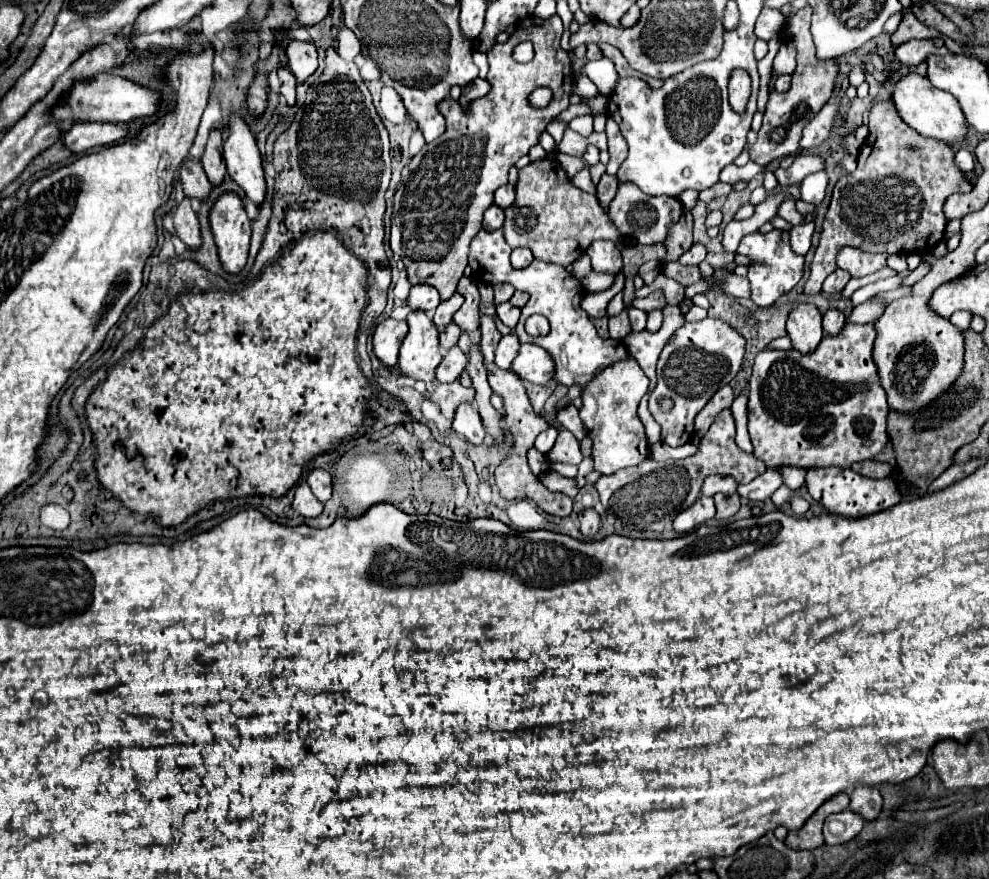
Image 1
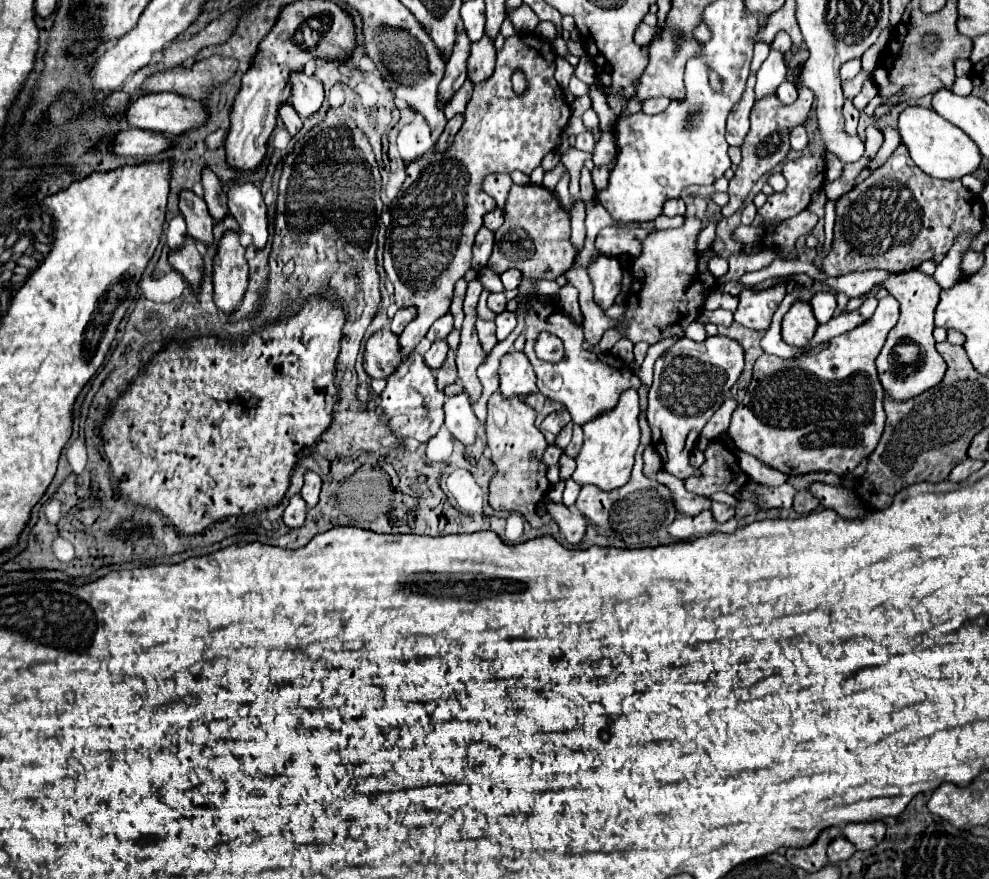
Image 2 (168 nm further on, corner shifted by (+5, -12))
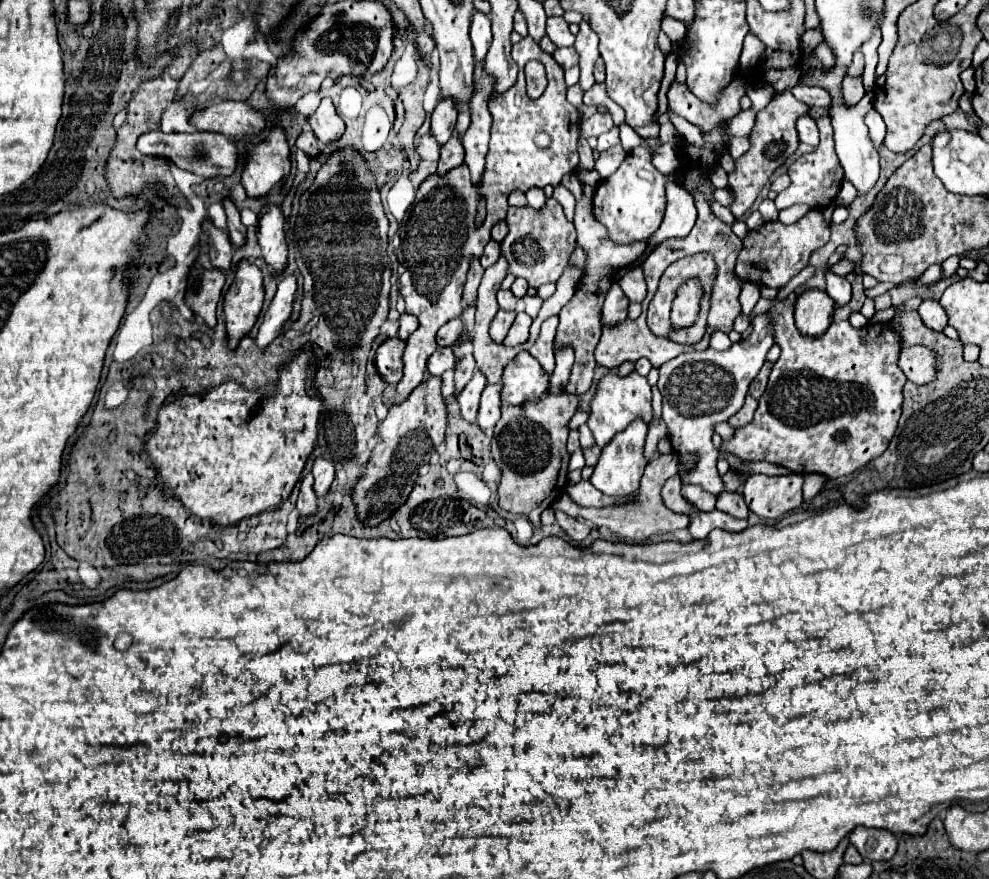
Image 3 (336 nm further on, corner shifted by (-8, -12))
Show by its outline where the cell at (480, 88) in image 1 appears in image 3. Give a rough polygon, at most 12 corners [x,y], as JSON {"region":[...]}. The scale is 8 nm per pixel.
{"region":[[457,136],[441,148],[437,174],[463,164],[463,144]]}

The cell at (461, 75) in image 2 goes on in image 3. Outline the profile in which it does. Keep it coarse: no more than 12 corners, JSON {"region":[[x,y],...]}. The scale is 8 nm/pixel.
{"region":[[441,100],[429,130],[439,146],[453,136],[457,106]]}

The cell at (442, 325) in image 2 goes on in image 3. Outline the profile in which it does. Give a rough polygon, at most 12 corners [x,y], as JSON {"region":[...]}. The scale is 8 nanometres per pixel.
{"region":[[461,318],[449,320],[437,332],[437,346],[451,346],[463,332]]}

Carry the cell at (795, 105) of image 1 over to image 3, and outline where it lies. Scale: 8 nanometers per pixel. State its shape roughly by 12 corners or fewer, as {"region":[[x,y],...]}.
{"region":[[785,90],[755,120],[729,174],[741,218],[797,150],[809,106]]}

